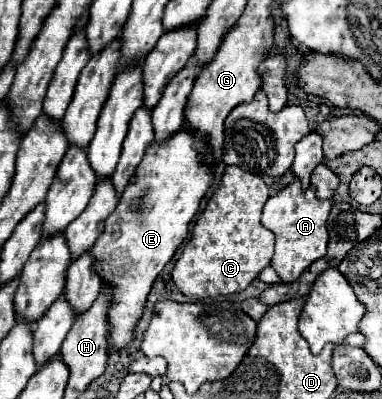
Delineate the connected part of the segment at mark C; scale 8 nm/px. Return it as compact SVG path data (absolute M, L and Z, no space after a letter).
M237 165L225 169L219 187L191 231L191 239L175 261L173 281L183 295L207 299L243 291L271 263L275 235L261 225L261 211L267 199L269 187L259 175Z

